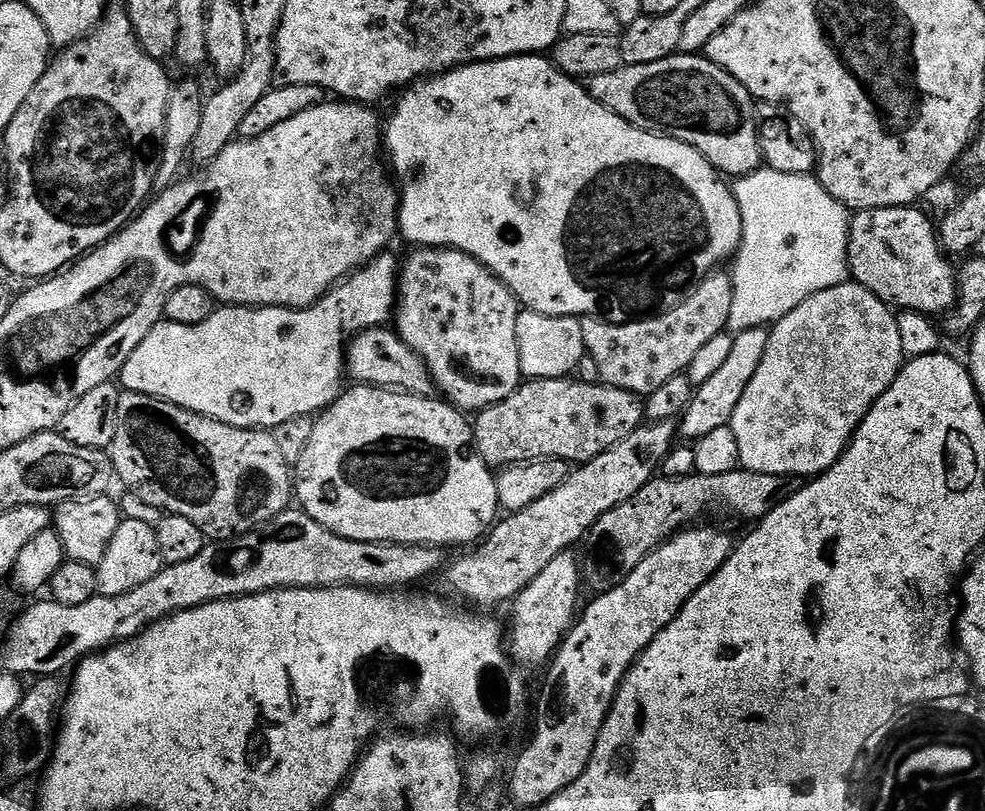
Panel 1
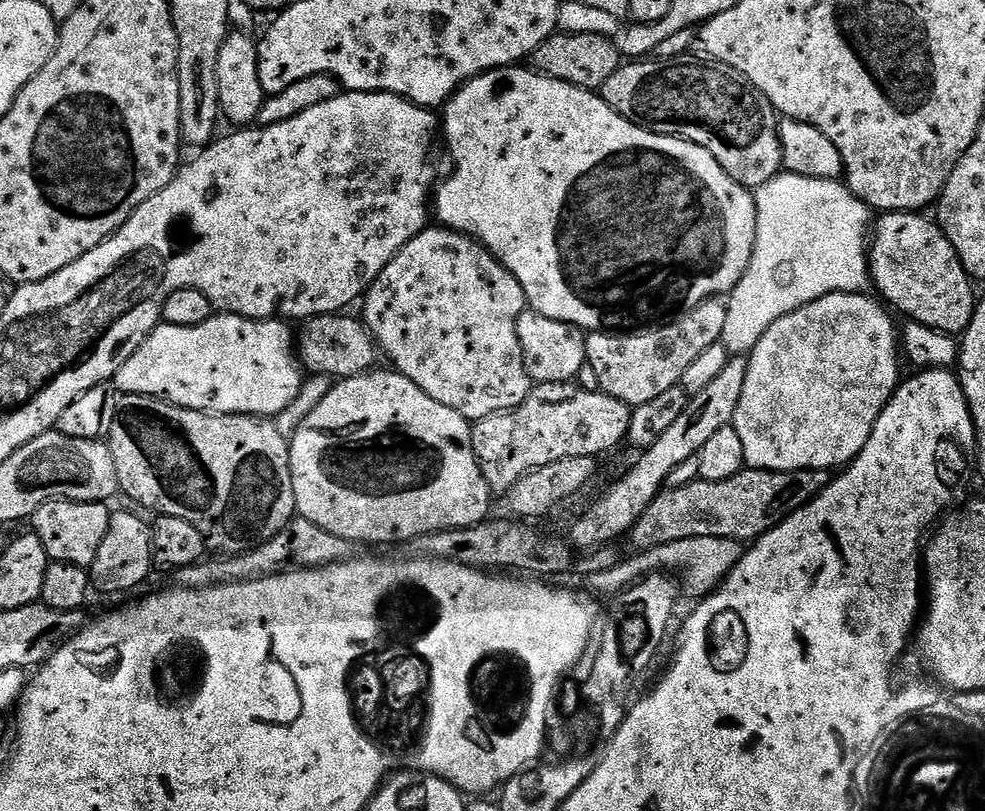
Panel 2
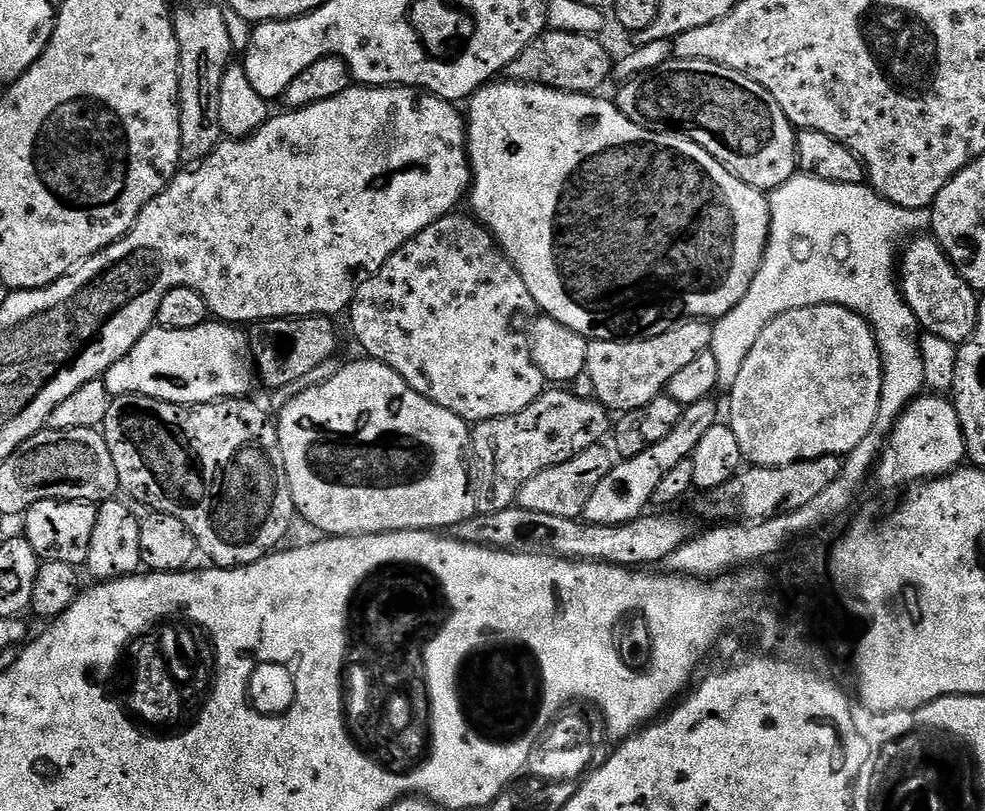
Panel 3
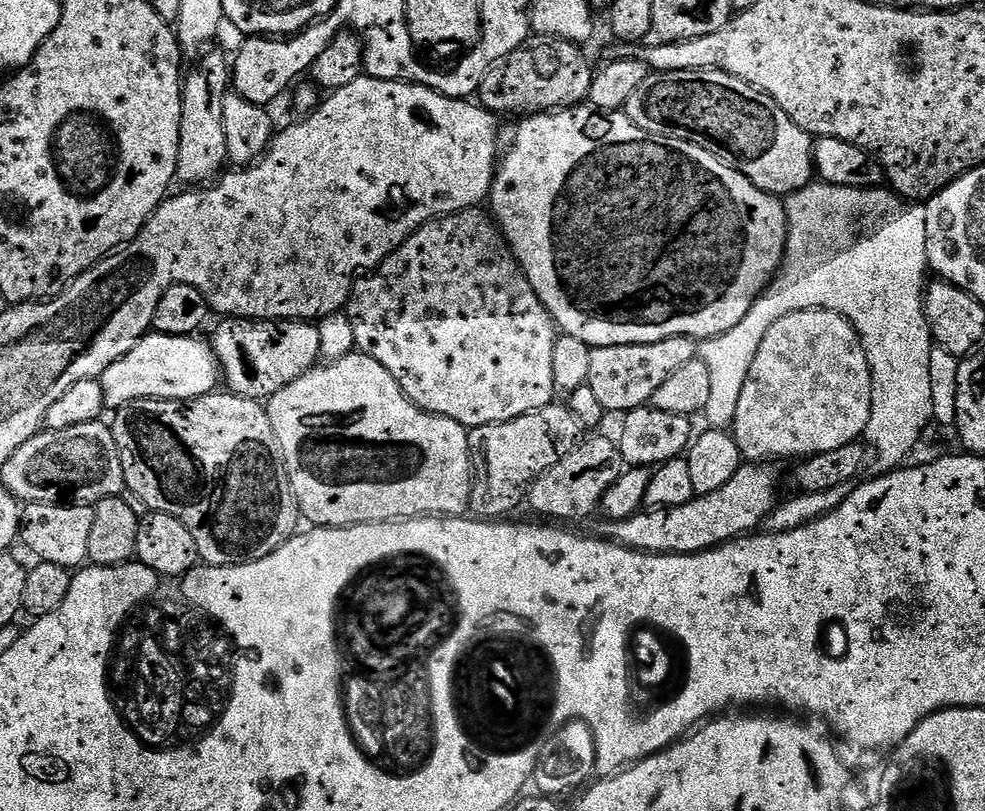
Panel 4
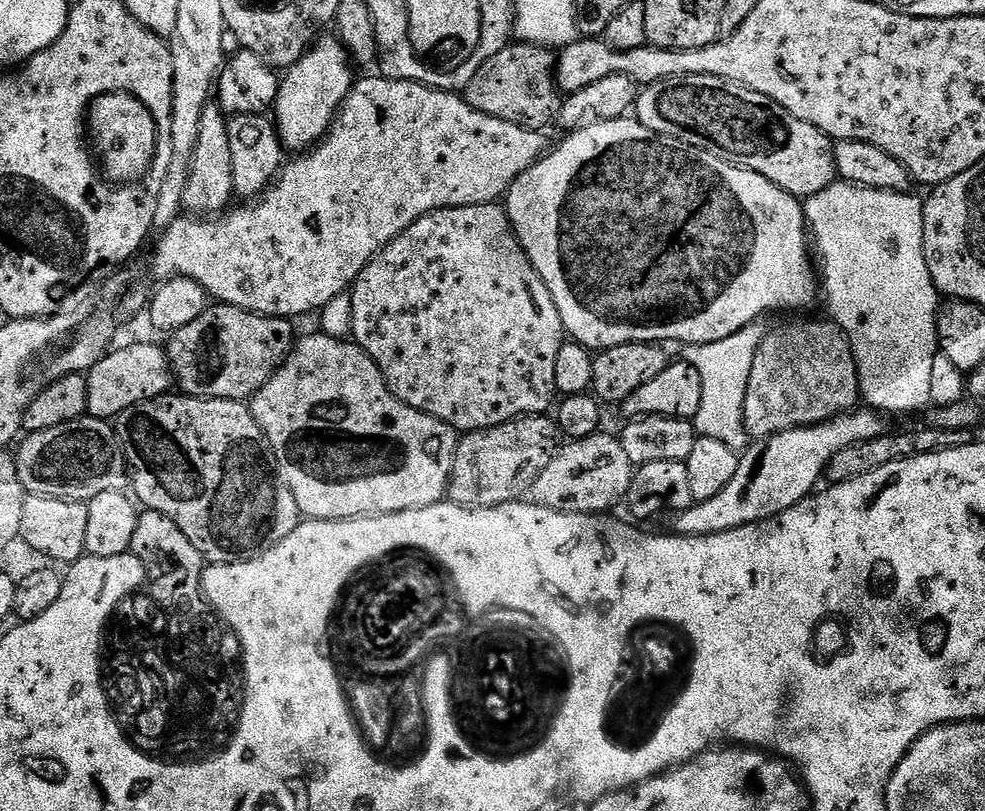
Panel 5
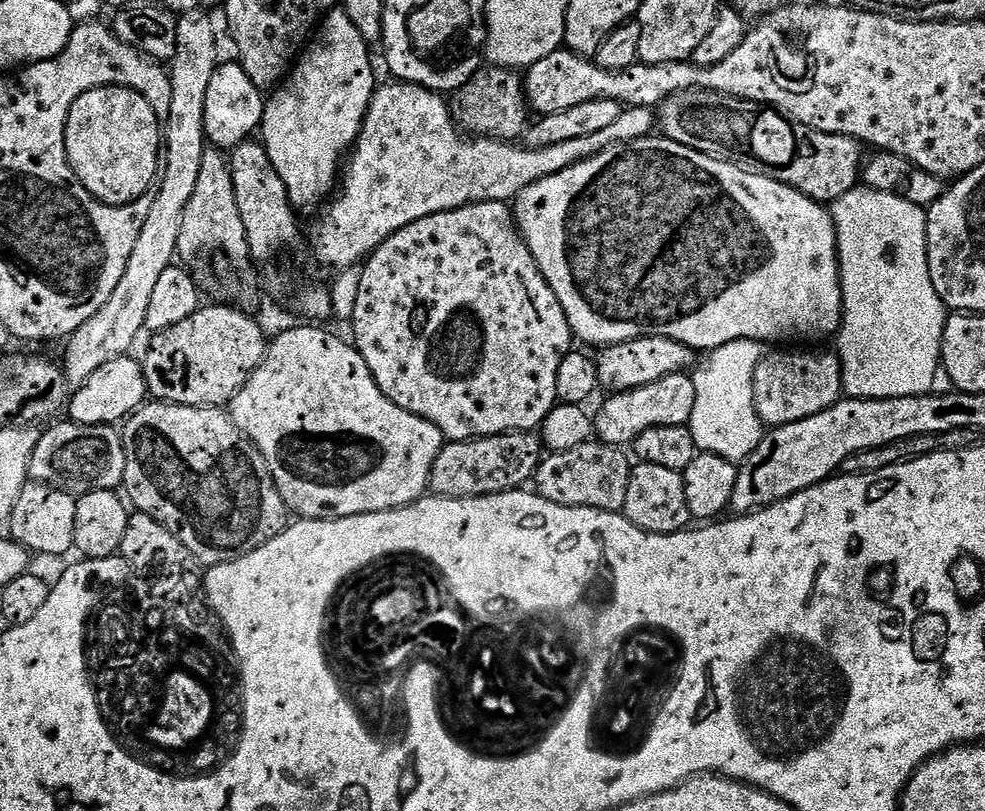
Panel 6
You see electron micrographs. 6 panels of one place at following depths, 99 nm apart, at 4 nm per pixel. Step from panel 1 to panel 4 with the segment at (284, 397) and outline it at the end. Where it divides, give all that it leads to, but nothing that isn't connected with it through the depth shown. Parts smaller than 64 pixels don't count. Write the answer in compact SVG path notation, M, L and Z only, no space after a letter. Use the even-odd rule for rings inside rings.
M157 331L142 337L130 354L118 358L99 379L108 410L125 408L136 400L193 400L217 391L221 380L211 343L203 344L196 336L167 336Z

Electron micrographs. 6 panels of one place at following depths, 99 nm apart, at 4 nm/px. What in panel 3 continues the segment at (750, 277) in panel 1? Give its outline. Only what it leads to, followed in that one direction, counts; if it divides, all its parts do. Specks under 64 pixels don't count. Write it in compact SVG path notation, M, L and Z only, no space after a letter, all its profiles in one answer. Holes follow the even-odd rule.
M803 174L793 176L782 187L772 191L768 196L768 205L772 221L768 250L762 266L754 282L750 284L746 298L742 298L742 302L730 314L715 321L712 330L710 351L718 361L719 387L731 389L738 378L738 372L742 370L742 364L746 362L746 356L750 354L750 350L754 350L754 342L758 342L758 334L762 334L762 330L766 330L766 326L770 326L774 318L790 310L802 310L806 306L837 304L854 310L872 327L872 333L876 335L880 346L880 356L884 359L884 397L880 399L880 414L884 418L899 416L926 387L923 354L920 349L922 329L916 321L914 310L910 310L900 293L898 257L905 241L929 231L932 223L931 211L927 208L894 206L894 202L879 196L876 189L867 183L835 184Z

